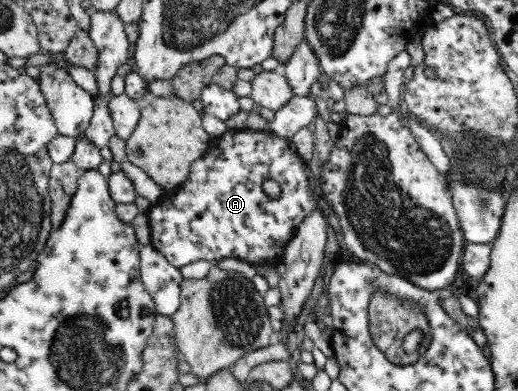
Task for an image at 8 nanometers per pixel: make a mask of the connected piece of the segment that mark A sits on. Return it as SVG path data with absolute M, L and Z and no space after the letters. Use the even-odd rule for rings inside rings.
M226 130L219 136L211 137L208 152L192 162L188 178L180 186L166 191L156 204L150 203L145 212L150 228L150 244L179 269L198 260L210 262L221 258L248 262L255 270L277 268L284 256L284 248L298 225L317 206L314 193L316 184L308 163L299 155L296 145L285 139L281 130ZM266 180L276 181L280 185L282 192L276 200L266 196L263 189Z

